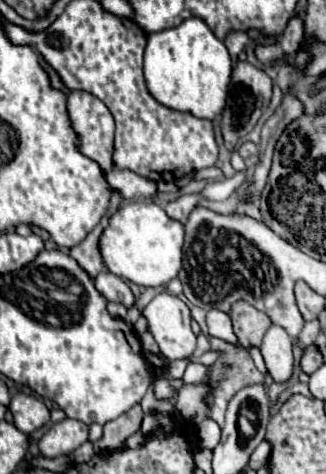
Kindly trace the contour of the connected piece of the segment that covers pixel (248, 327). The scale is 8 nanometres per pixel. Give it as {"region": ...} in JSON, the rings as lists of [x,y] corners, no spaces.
{"region":[[[236,303],[232,307],[232,323],[234,323],[234,331],[240,339],[242,347],[250,347],[250,345],[260,345],[264,333],[268,331],[268,327],[272,325],[268,315],[262,315],[262,311],[250,307],[248,303]]]}

